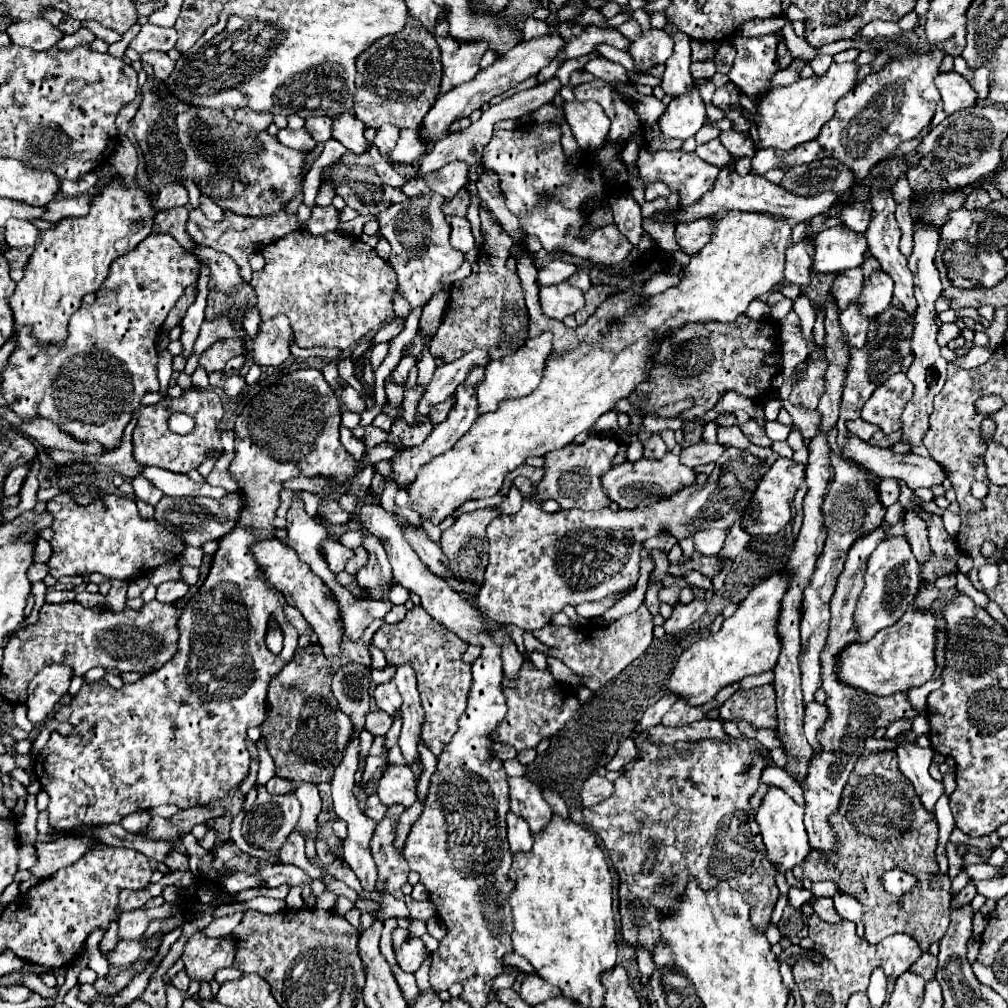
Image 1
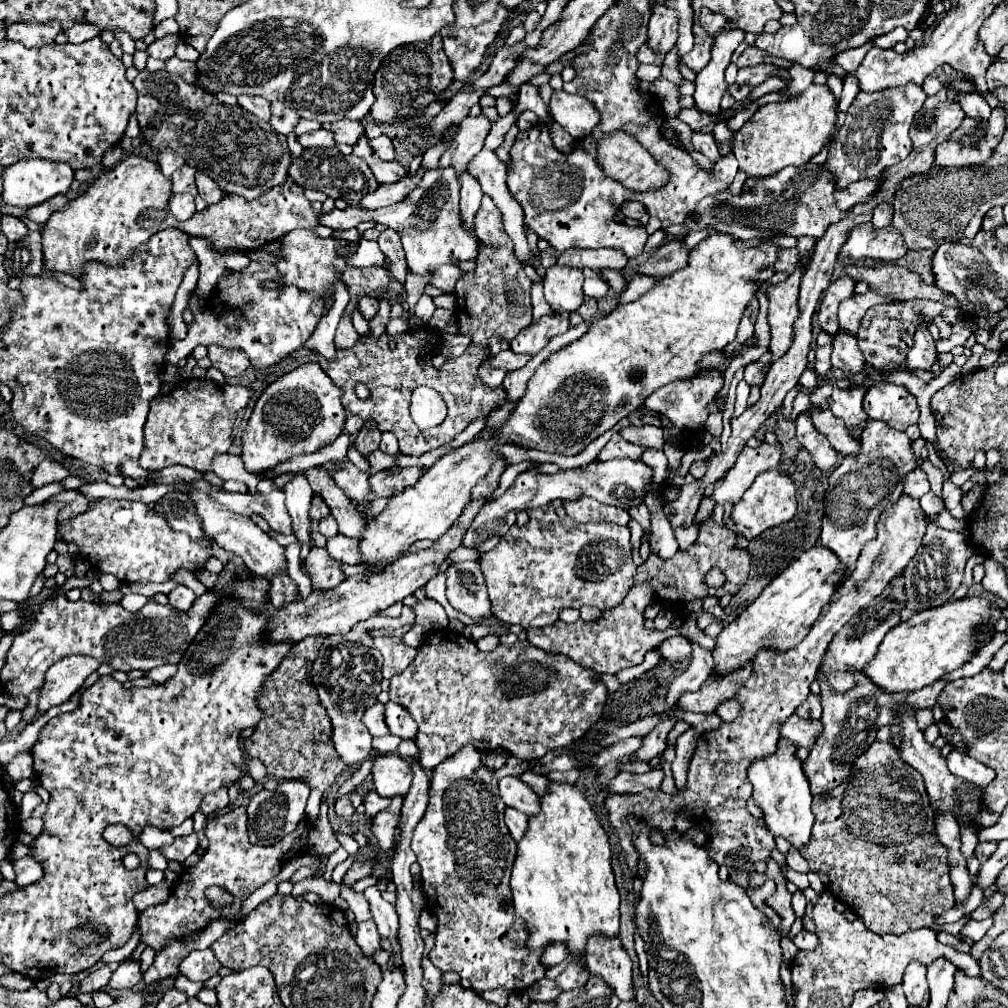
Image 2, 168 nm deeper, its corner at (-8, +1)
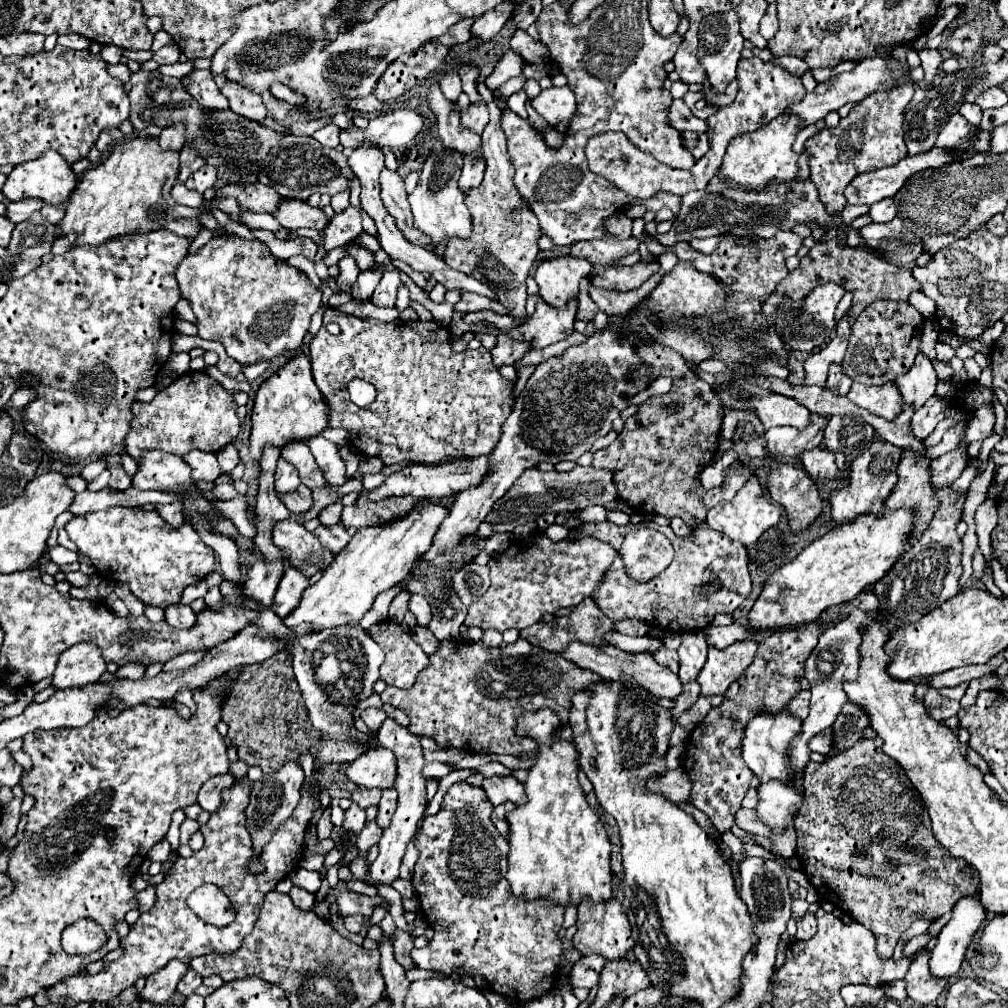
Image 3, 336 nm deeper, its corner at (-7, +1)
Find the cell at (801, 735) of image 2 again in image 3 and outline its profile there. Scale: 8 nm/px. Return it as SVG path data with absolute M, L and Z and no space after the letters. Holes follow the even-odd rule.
M825 729L825 731L821 731L817 737L813 737L809 741L809 749L811 751L817 751L821 755L827 755L829 753L829 747L831 747L831 739L833 739L831 729Z

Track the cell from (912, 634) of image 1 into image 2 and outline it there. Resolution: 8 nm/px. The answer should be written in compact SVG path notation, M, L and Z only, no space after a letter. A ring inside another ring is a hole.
M968 593L964 599L914 613L912 619L886 633L878 655L864 667L864 673L886 691L922 689L972 659L978 645L976 633L990 623L990 617L990 599L984 593Z

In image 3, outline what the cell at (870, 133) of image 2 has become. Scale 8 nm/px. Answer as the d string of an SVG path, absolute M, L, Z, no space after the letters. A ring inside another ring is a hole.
M901 85L893 91L881 91L881 93L873 93L869 97L865 97L863 101L855 103L851 113L839 121L837 127L831 129L823 129L821 133L813 135L805 147L811 151L811 181L817 185L821 201L827 203L829 213L841 213L843 207L847 205L844 194L845 185L849 185L859 173L865 171L873 171L873 169L881 169L881 167L889 167L899 163L905 155L907 155L907 147L905 147L905 139L903 139L903 111L905 107L911 103L913 99L913 85Z

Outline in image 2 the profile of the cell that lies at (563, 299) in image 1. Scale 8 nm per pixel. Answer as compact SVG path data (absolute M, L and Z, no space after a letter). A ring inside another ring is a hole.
M552 265L544 273L544 299L554 313L570 313L582 305L582 269Z

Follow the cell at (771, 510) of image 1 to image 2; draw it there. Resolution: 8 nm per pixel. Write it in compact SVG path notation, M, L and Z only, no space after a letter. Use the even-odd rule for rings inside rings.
M764 471L742 495L742 501L734 505L730 519L734 521L734 533L746 537L748 541L758 537L762 531L790 521L796 515L796 487L784 471Z

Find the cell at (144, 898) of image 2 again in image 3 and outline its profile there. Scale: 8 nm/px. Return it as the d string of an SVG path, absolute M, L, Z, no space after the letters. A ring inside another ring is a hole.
M149 885L145 891L139 891L139 895L137 895L137 899L139 899L139 911L147 911L153 905L155 891L157 891L157 885Z

